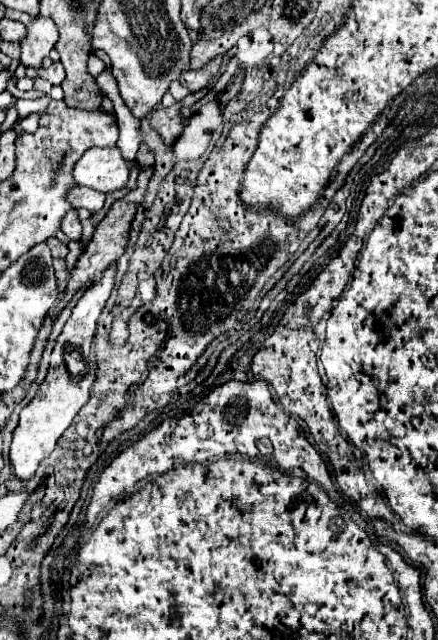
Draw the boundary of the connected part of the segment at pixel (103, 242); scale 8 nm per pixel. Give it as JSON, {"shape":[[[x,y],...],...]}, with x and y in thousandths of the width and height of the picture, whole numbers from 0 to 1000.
{"shape":[[[342,259],[342,263],[333,263],[333,266],[324,266],[320,269],[320,275],[315,275],[315,291],[311,291],[311,297],[301,297],[297,303],[288,303],[283,309],[274,309],[274,313],[265,313],[260,316],[260,322],[251,325],[251,331],[242,334],[242,341],[219,353],[219,359],[215,359],[215,369],[210,369],[210,375],[205,375],[205,381],[196,384],[196,394],[183,400],[183,406],[178,406],[178,416],[164,422],[164,434],[160,434],[160,441],[155,441],[155,450],[151,450],[151,463],[142,466],[142,472],[132,475],[132,481],[128,481],[128,491],[160,472],[160,466],[196,444],[196,441],[210,441],[210,438],[219,438],[251,413],[260,413],[279,397],[283,397],[283,391],[288,391],[288,384],[292,384],[292,372],[297,372],[297,363],[301,363],[301,344],[306,344],[306,338],[311,338],[311,331],[315,331],[315,325],[320,325],[320,319],[324,319],[324,313],[329,313],[329,303],[333,303],[333,294],[338,294],[338,284],[342,284],[342,278],[347,278],[347,269],[352,269],[352,259]]]}

